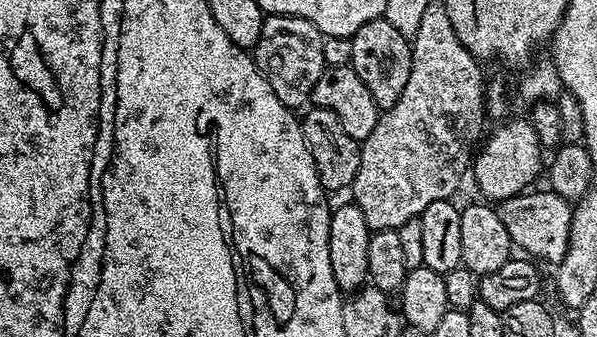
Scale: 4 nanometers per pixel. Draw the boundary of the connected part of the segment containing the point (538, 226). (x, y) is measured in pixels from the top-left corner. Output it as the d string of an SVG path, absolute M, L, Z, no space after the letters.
M550 190L544 192L522 192L509 200L502 200L496 205L501 224L508 229L514 247L523 248L526 255L551 262L557 266L568 251L569 232L572 228L572 205Z

